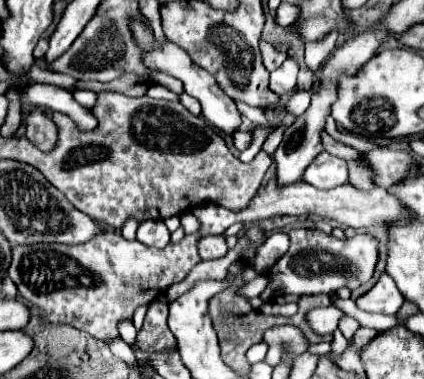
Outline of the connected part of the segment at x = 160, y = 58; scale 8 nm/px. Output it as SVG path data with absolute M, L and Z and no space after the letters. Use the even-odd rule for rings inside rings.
M139 21L135 23L135 35L137 35L137 43L147 51L147 53L145 53L145 63L149 63L149 67L157 67L159 71L167 71L167 75L173 75L173 77L177 77L179 81L183 81L185 91L187 91L191 97L199 99L199 103L201 103L201 107L203 107L205 119L207 119L211 125L215 125L217 129L225 131L227 135L233 135L235 125L241 123L241 115L239 115L235 103L217 87L217 81L213 79L213 75L209 75L205 69L197 67L197 65L191 61L191 57L189 57L181 47L177 47L175 43L171 43L171 41L167 41L165 45L159 43L153 33L149 33L147 29L141 27Z

